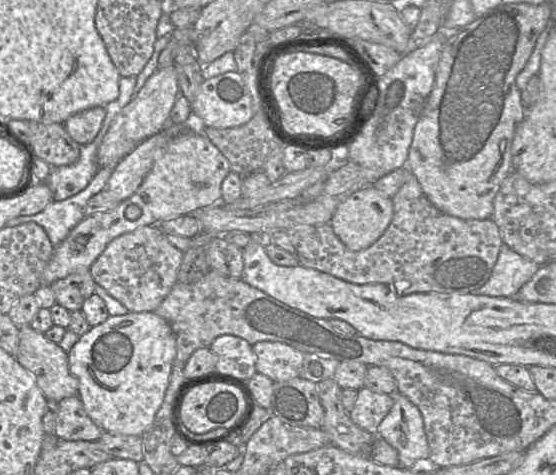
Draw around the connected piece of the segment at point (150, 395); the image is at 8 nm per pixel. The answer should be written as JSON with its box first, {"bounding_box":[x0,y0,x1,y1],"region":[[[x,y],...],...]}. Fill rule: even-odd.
{"bounding_box":[68,312,176,436],"region":[[[129,312],[124,315],[109,316],[104,322],[91,327],[85,334],[81,335],[68,352],[68,363],[70,373],[78,380],[78,396],[91,420],[103,431],[109,433],[141,436],[152,425],[156,413],[164,400],[175,357],[176,339],[170,325],[165,319],[158,316],[155,312]]]}

